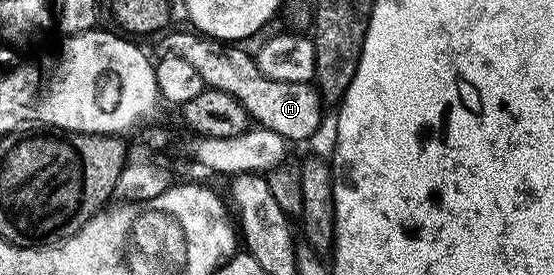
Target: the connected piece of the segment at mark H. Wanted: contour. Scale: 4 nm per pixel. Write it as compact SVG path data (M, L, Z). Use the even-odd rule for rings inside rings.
M197 32L189 33L172 35L166 42L165 53L192 64L192 68L200 72L209 89L232 96L249 112L251 119L259 127L276 132L286 138L288 143L306 142L317 136L318 129L322 126L324 109L317 85L309 82L284 84L268 80L260 72L255 55L245 54L241 45L220 42Z

